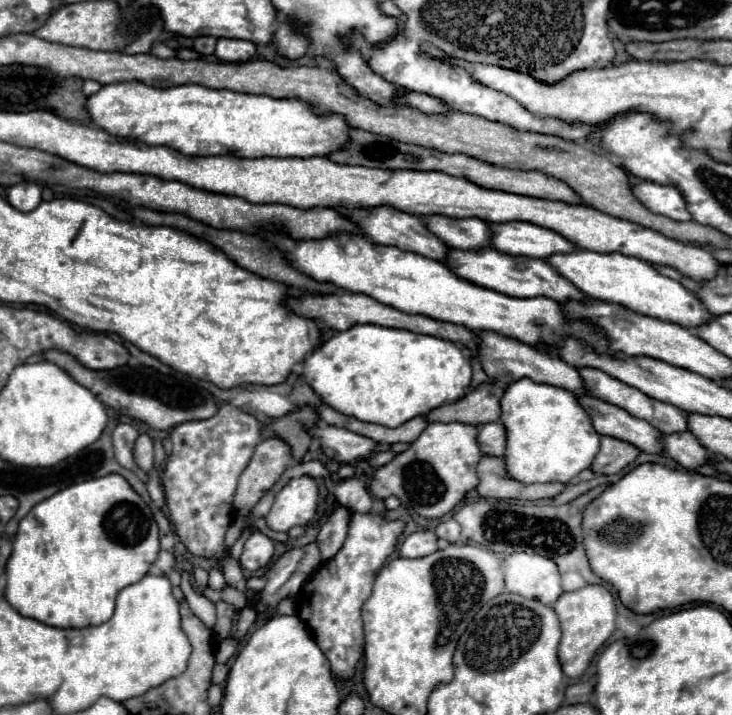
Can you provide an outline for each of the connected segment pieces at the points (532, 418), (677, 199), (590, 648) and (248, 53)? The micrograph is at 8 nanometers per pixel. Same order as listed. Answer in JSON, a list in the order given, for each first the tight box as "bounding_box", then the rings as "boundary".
[{"bounding_box":[501,379,599,483],"boundary":[[[519,379],[511,383],[501,397],[501,423],[507,431],[507,447],[503,461],[507,461],[507,473],[517,481],[531,483],[569,483],[583,469],[587,469],[599,451],[599,433],[593,429],[591,419],[577,403],[577,397],[561,387],[535,383],[531,379]]]},{"bounding_box":[633,181,691,221],"boundary":[[[641,181],[633,185],[633,195],[653,213],[665,215],[673,221],[691,221],[687,203],[683,201],[683,195],[673,185]]]},{"bounding_box":[553,585,617,679],"boundary":[[[587,585],[579,591],[563,593],[557,599],[553,609],[555,609],[555,613],[561,621],[561,629],[563,629],[563,637],[559,643],[559,661],[561,661],[565,677],[575,679],[575,677],[583,675],[583,671],[591,663],[593,655],[603,647],[603,643],[615,631],[615,617],[617,617],[615,599],[609,593],[609,589],[603,585]]]},{"bounding_box":[215,39,255,63],"boundary":[[[219,39],[215,57],[227,63],[251,61],[255,57],[255,45],[251,41],[241,41],[241,39]]]}]

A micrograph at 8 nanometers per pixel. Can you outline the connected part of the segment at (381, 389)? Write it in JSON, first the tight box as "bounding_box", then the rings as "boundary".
{"bounding_box":[303,325,471,427],"boundary":[[[353,325],[351,329],[333,335],[303,361],[303,369],[305,383],[327,405],[343,415],[385,427],[399,427],[413,417],[427,415],[431,409],[459,401],[471,383],[471,365],[453,341],[431,335],[417,335],[405,329],[383,329],[379,325]]]}

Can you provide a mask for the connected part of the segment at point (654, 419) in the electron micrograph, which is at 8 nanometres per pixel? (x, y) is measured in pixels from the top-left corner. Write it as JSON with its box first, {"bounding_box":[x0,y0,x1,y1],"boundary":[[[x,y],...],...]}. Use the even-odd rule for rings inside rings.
{"bounding_box":[579,367,687,433],"boundary":[[[583,367],[579,369],[579,377],[583,379],[583,385],[587,391],[591,391],[589,395],[597,397],[597,399],[603,399],[607,403],[613,403],[621,409],[625,409],[627,413],[631,413],[633,417],[637,419],[645,419],[647,423],[651,423],[655,429],[659,429],[661,433],[679,433],[679,431],[685,431],[687,429],[687,413],[681,411],[679,407],[675,405],[669,405],[669,403],[663,403],[663,401],[657,401],[653,397],[647,397],[645,393],[641,393],[639,389],[635,387],[629,387],[625,383],[621,383],[619,379],[599,371],[599,369],[591,369],[591,367]]]}

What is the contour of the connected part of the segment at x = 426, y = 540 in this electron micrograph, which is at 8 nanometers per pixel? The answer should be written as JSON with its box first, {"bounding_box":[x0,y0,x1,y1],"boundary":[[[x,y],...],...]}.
{"bounding_box":[399,531,437,557],"boundary":[[[415,531],[409,537],[403,539],[399,545],[399,555],[401,557],[425,557],[437,551],[437,537],[433,531]]]}

